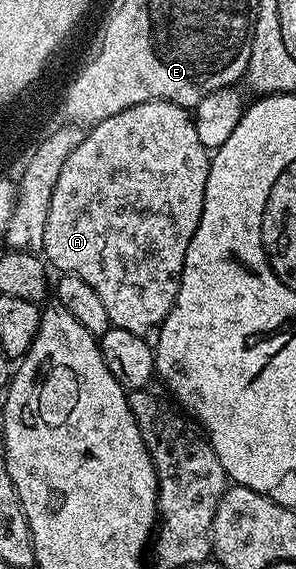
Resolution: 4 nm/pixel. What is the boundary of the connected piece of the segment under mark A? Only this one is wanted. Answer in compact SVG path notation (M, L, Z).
M149 101L127 107L119 111L119 115L111 115L92 126L86 132L83 143L79 143L79 147L75 147L75 151L67 155L63 171L59 171L59 183L55 183L55 195L51 195L51 211L47 211L47 231L43 234L44 260L52 268L54 265L57 271L79 275L79 279L84 279L89 286L95 287L95 292L99 294L99 300L109 316L110 326L114 329L147 334L152 328L160 326L175 303L183 263L187 259L187 247L191 247L191 235L195 235L195 227L199 227L203 215L211 160L210 150L205 149L203 143L199 143L199 131L195 131L193 119L194 114L188 108L169 101Z

